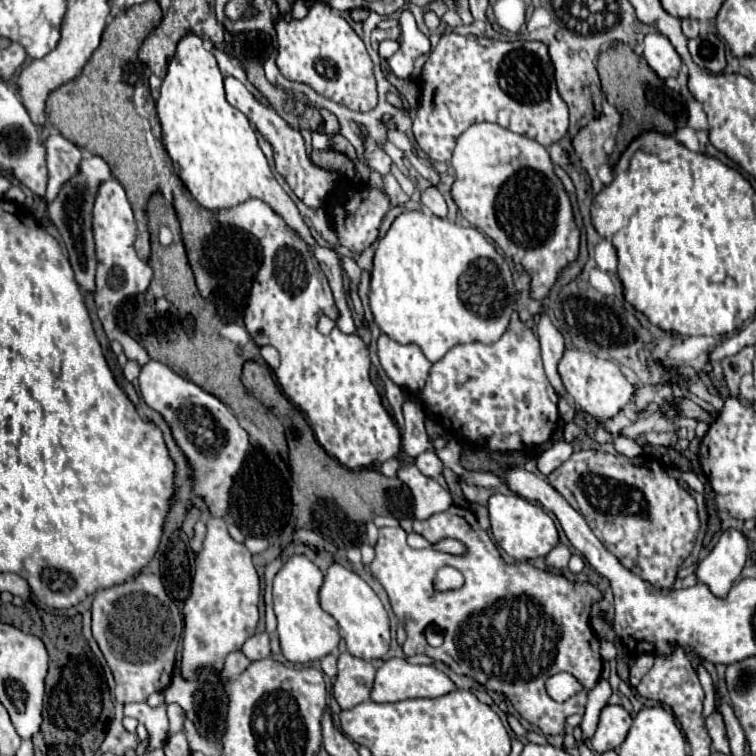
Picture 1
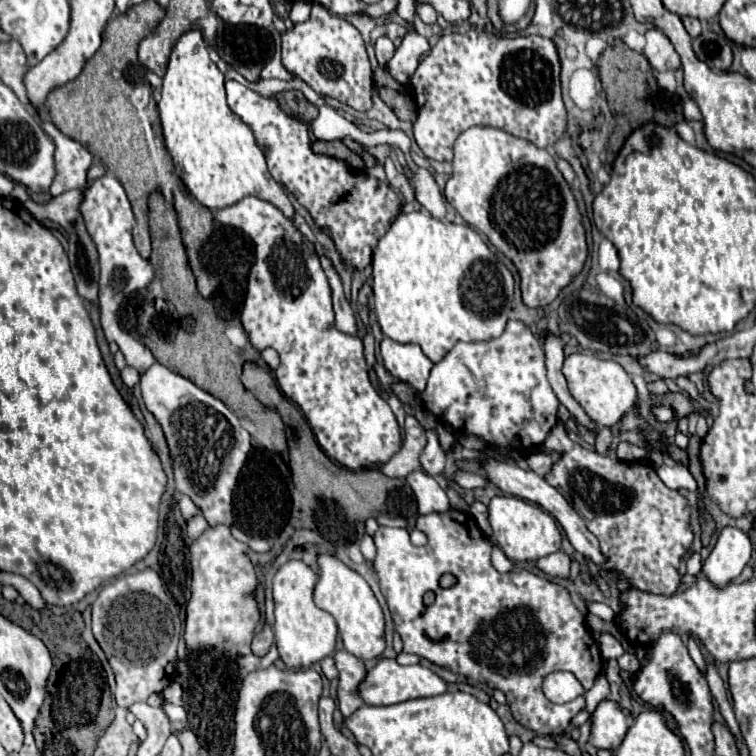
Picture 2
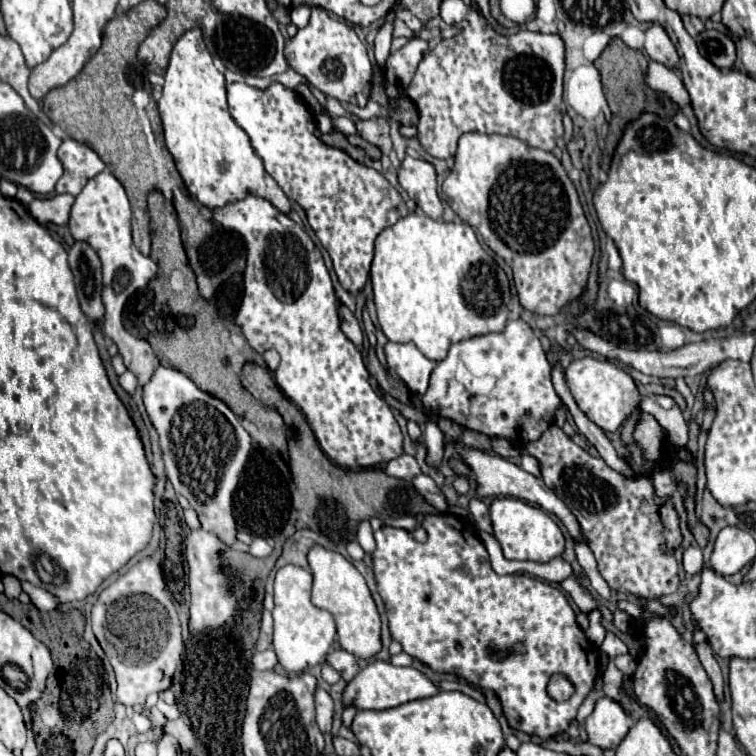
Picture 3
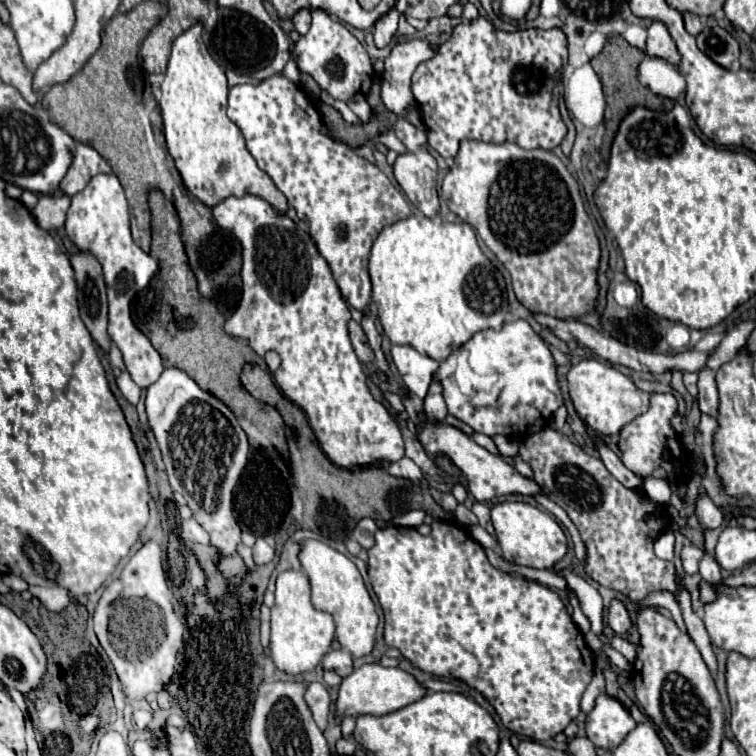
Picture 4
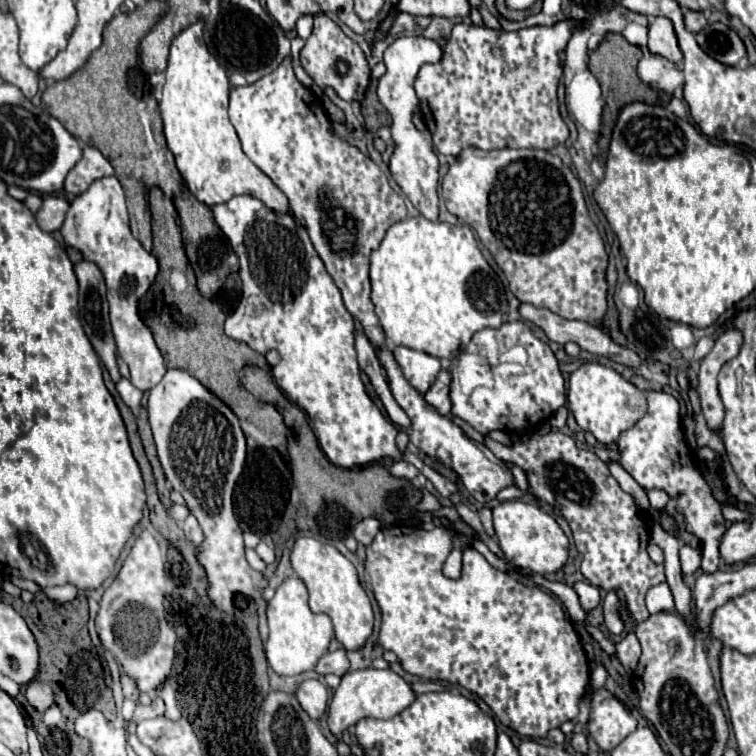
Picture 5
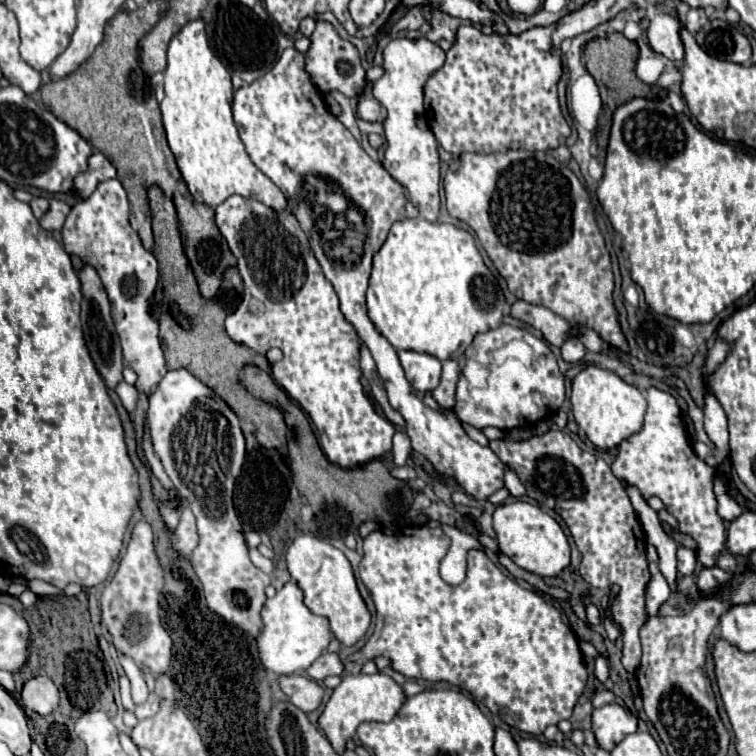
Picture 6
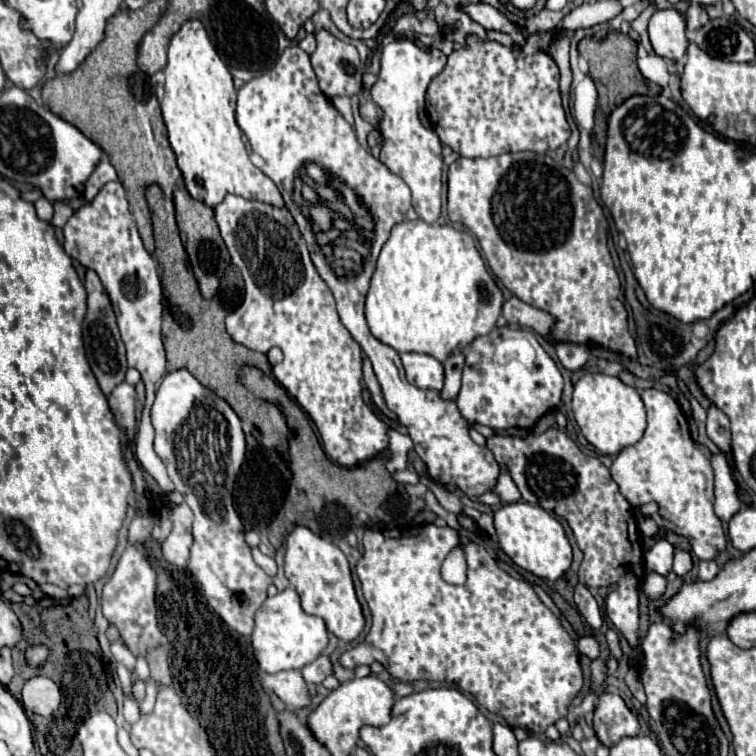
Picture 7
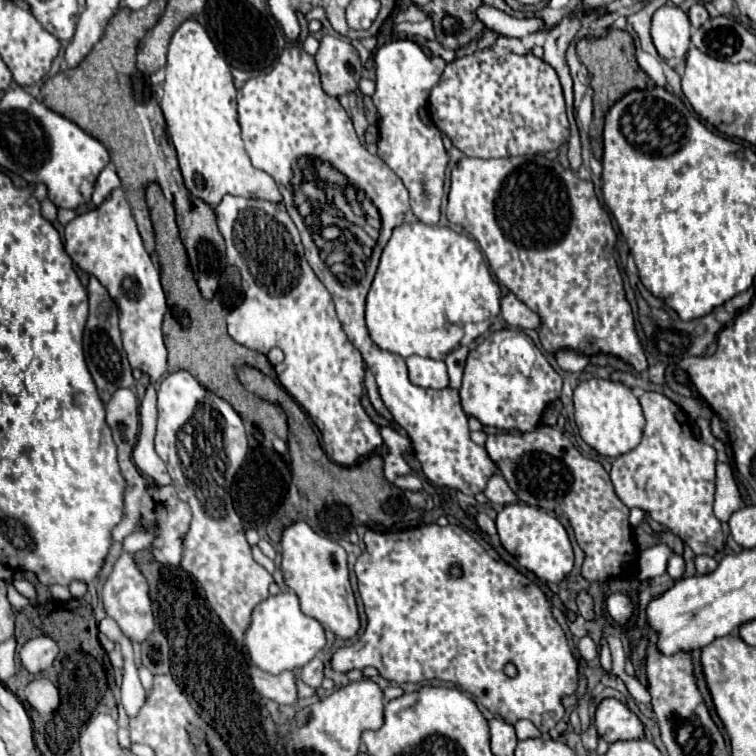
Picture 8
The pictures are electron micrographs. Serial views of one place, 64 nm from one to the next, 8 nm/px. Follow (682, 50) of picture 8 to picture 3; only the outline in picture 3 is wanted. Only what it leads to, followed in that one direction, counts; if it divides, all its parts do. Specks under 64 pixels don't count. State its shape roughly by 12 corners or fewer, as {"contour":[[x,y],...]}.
{"contour":[[660,24],[646,30],[646,54],[678,66],[678,52]]}

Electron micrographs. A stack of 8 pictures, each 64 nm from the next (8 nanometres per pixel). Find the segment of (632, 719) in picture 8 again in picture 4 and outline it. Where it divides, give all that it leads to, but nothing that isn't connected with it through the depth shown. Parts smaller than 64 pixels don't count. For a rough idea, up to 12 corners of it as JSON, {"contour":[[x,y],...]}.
{"contour":[[600,694],[586,734],[614,750],[636,728],[630,712]]}

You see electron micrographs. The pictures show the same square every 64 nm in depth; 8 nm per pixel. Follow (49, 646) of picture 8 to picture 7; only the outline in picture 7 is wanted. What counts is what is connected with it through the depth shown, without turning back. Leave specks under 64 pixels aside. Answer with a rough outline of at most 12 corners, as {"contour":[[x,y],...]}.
{"contour":[[46,644],[26,648],[26,664],[44,666],[50,656]]}

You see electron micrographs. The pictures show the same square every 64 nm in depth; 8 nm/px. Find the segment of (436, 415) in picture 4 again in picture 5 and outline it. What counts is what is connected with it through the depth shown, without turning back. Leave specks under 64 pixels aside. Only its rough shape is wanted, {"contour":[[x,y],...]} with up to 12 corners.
{"contour":[[442,368],[432,388],[424,394],[444,416],[450,402],[450,368]]}

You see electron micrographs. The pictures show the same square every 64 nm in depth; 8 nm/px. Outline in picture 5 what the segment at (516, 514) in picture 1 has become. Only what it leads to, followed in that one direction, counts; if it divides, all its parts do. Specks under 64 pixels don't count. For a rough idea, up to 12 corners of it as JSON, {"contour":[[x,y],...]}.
{"contour":[[522,500],[492,510],[506,560],[552,574],[568,560],[568,538]]}

